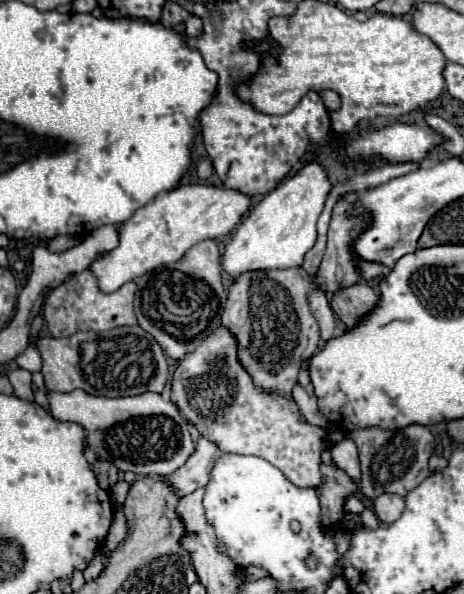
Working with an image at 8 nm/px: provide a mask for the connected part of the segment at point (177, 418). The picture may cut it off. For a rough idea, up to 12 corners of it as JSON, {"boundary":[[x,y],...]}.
{"boundary":[[47,392],[89,460],[167,476],[195,442],[165,394]]}

